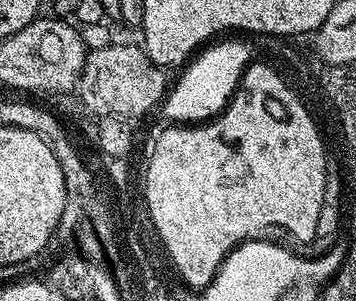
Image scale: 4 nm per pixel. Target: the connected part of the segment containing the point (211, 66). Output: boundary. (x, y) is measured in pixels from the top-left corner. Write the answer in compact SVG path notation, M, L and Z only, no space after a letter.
M241 41L216 43L206 46L184 68L185 73L165 97L161 110L170 122L181 125L201 123L219 115L228 106L251 56L248 47Z

